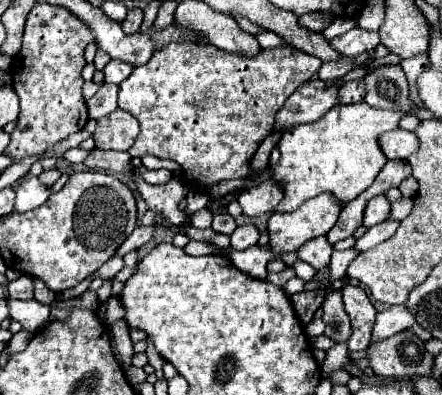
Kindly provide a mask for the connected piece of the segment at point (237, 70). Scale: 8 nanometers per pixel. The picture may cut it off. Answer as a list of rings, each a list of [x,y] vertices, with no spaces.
[[[169,42],[161,50],[155,50],[151,62],[135,68],[131,76],[119,84],[119,108],[131,112],[141,124],[139,138],[131,146],[129,154],[137,158],[153,154],[177,162],[183,170],[183,180],[201,190],[209,190],[213,184],[223,180],[247,178],[251,174],[249,162],[253,154],[275,130],[277,112],[299,84],[317,74],[321,64],[319,58],[291,46],[263,48],[255,56],[243,56],[219,50],[211,44]]]

